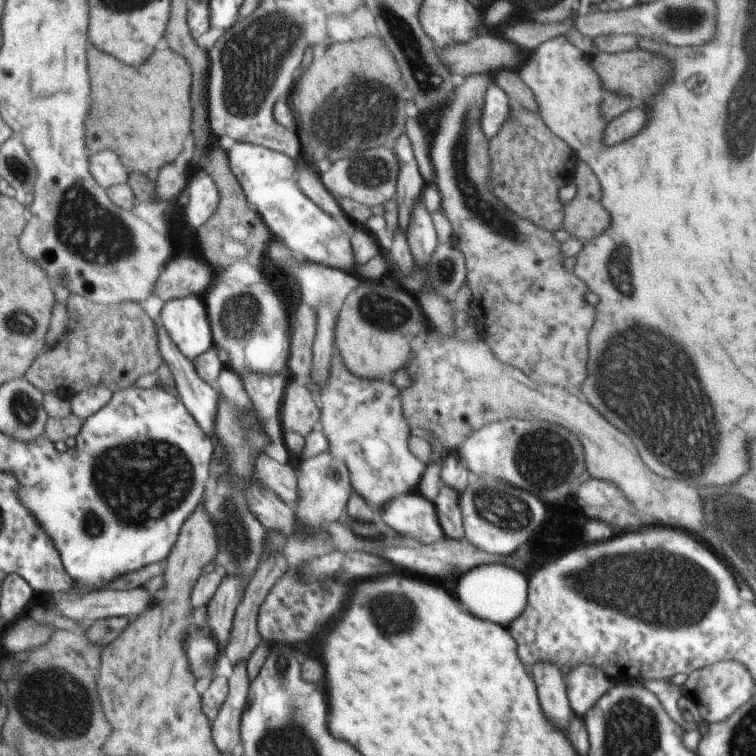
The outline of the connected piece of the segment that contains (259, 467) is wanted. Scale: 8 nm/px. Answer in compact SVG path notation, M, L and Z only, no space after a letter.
M264 452L257 458L254 476L258 483L270 488L286 504L293 507L299 502L297 476L288 463L280 464Z

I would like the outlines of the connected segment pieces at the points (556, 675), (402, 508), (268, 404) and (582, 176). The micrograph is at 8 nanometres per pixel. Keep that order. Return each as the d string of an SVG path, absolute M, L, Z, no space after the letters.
M540 661L532 666L534 678L538 680L538 694L542 706L546 706L546 714L550 714L550 722L558 722L567 734L567 724L573 710L567 695L567 686L560 667L546 661Z
M412 492L394 497L381 508L382 520L393 528L398 535L414 537L424 544L444 540L446 534L438 522L434 504Z
M246 373L243 379L261 425L266 420L280 421L281 402L288 381L286 374L252 376L252 373Z
M578 161L574 184L577 193L565 206L565 227L572 237L587 243L610 228L610 214L601 201L601 183L584 161Z

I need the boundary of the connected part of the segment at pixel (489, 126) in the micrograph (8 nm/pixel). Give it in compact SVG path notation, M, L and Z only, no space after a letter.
M496 84L488 87L482 107L481 129L490 139L501 131L509 119L512 103L509 96Z

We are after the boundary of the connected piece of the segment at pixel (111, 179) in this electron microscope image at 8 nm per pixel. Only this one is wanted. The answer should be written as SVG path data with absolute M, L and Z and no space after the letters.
M103 150L93 154L91 169L94 178L106 189L114 185L126 184L130 174L126 170L122 157L115 150Z

